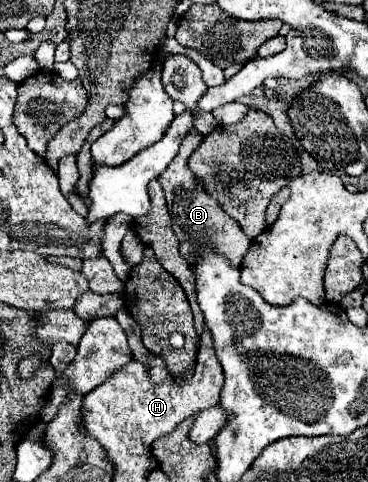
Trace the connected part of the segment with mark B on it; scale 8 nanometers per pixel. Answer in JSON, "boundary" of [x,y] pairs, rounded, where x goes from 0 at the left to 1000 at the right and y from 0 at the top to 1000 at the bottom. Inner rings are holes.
{"boundary":[[[538,272],[505,280],[505,288],[495,293],[489,301],[489,313],[484,313],[484,326],[462,338],[462,346],[451,346],[451,355],[429,367],[429,380],[440,384],[446,392],[446,405],[451,405],[451,421],[457,421],[457,434],[462,434],[462,450],[467,450],[467,475],[489,500],[489,525],[500,533],[500,541],[511,546],[511,554],[527,554],[527,541],[533,533],[543,529],[538,525],[538,508],[549,508],[554,500],[587,517],[598,529],[609,529],[636,554],[652,554],[663,529],[674,525],[679,517],[679,492],[658,479],[658,471],[630,454],[620,450],[603,429],[592,425],[587,413],[576,413],[571,405],[560,405],[560,396],[549,392],[549,384],[533,376],[533,367],[522,363],[522,355],[511,351],[505,334],[511,326],[527,317],[527,309],[543,301],[549,293],[549,280]]]}

